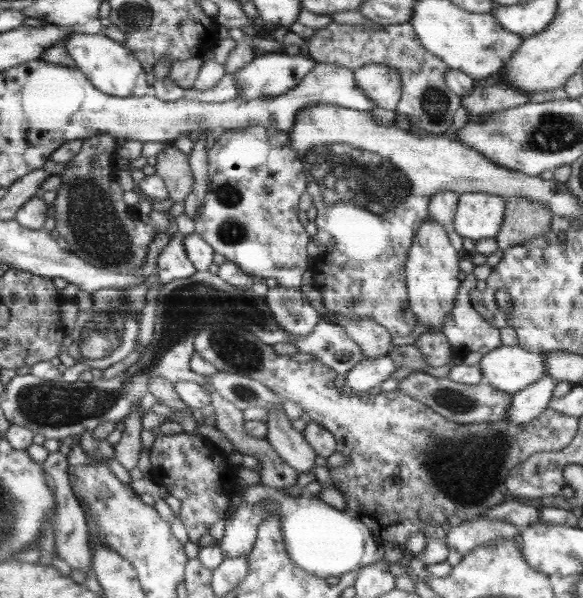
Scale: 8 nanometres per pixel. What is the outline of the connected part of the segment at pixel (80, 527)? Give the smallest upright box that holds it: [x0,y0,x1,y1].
[44,452,93,573]

